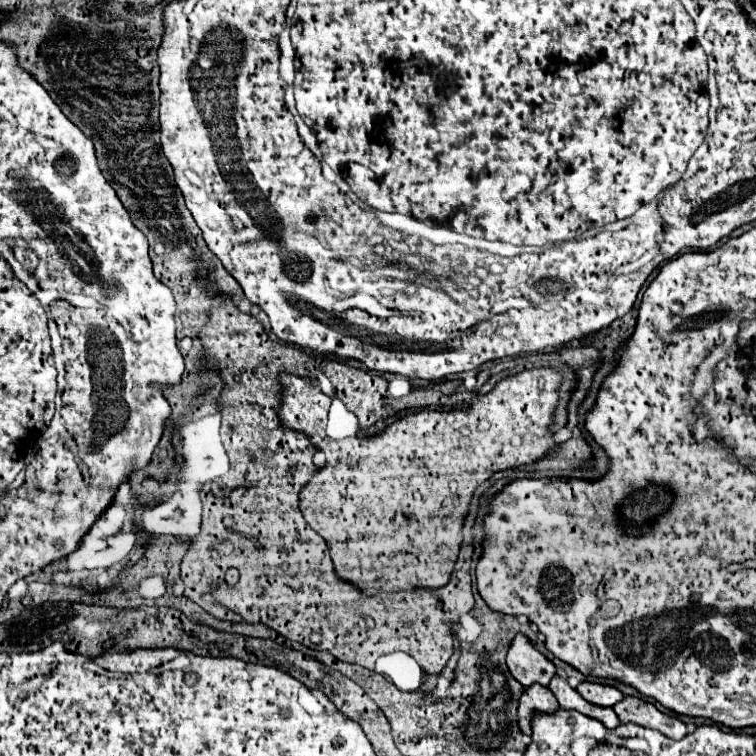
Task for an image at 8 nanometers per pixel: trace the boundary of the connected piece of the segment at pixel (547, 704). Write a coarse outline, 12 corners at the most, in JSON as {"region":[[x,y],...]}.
{"region":[[531,685],[519,699],[519,729],[531,735],[535,713],[557,713],[555,695]]}

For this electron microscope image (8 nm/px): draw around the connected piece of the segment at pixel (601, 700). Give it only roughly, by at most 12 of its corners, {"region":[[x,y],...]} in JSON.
{"region":[[579,683],[585,701],[599,707],[613,707],[623,693],[611,685]]}

